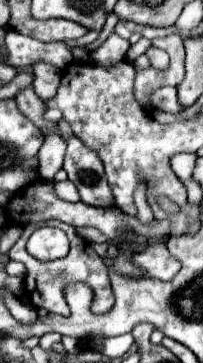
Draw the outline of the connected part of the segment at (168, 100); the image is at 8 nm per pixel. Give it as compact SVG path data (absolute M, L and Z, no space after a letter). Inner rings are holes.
M174 86L158 88L152 94L152 106L156 110L164 110L164 112L172 112L172 114L178 114L178 112L186 110L186 106L178 104L178 96L176 96L176 88Z

